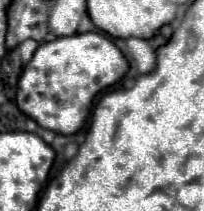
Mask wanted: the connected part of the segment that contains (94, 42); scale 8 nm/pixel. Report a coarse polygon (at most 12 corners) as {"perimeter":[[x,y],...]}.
{"perimeter":[[99,32],[43,42],[17,106],[77,134],[99,92],[129,70]]}

